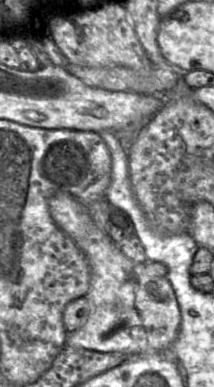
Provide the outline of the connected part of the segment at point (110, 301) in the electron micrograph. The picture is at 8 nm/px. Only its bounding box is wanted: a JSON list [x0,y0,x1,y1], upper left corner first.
[49,192,181,358]

